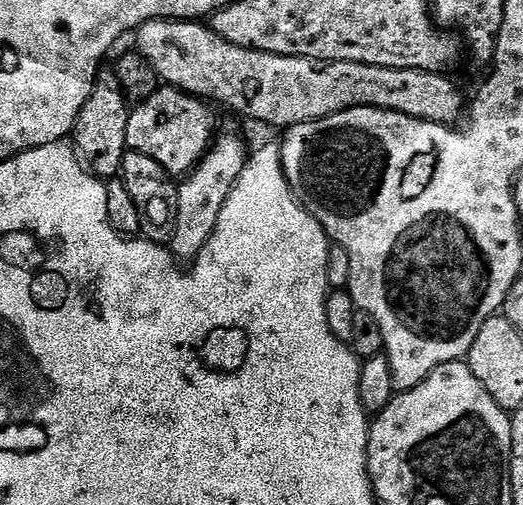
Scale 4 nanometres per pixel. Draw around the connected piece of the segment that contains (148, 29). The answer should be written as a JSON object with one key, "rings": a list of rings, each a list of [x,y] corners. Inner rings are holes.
{"rings":[[[158,20],[156,22],[148,22],[139,27],[135,31],[135,39],[137,38],[136,53],[141,54],[151,64],[151,68],[155,68],[158,79],[166,87],[174,90],[182,90],[184,94],[192,94],[194,98],[208,100],[210,103],[218,102],[221,106],[226,106],[229,110],[234,110],[237,114],[242,114],[245,118],[254,118],[257,122],[266,122],[269,126],[281,126],[280,128],[288,128],[298,126],[299,124],[307,124],[314,122],[320,118],[326,118],[332,114],[343,112],[347,108],[379,108],[380,110],[390,110],[391,112],[399,112],[403,116],[411,116],[418,118],[424,122],[439,122],[442,124],[456,123],[456,118],[462,117],[463,111],[467,106],[467,98],[457,91],[457,86],[451,79],[445,78],[444,73],[432,74],[431,72],[423,72],[422,70],[400,70],[399,68],[383,68],[382,66],[372,66],[371,64],[359,64],[358,62],[320,62],[314,58],[296,58],[295,56],[283,56],[282,54],[268,54],[267,52],[259,52],[251,48],[239,48],[235,44],[231,44],[227,40],[223,40],[223,36],[219,36],[208,25],[202,24],[197,20]]]}

